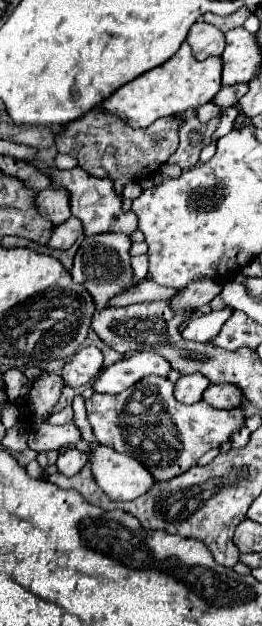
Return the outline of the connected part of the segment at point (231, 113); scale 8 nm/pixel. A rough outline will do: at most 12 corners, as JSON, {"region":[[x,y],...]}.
{"region":[[226,108],[222,114],[222,122],[214,134],[218,140],[222,134],[226,134],[232,124],[238,110]]}

